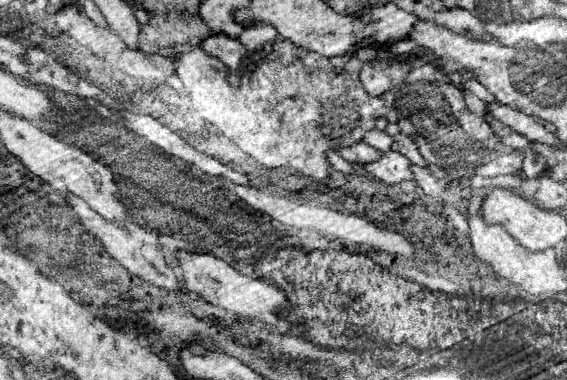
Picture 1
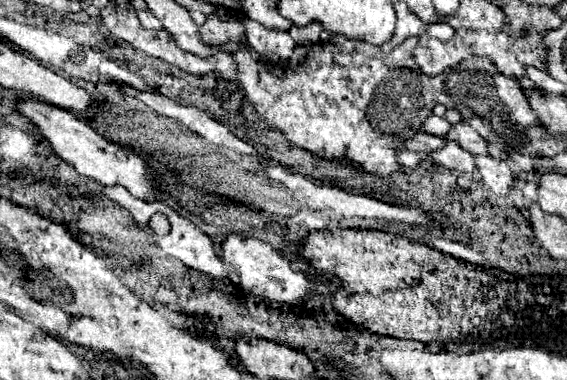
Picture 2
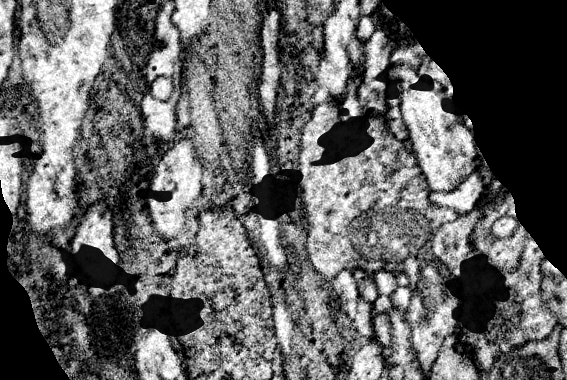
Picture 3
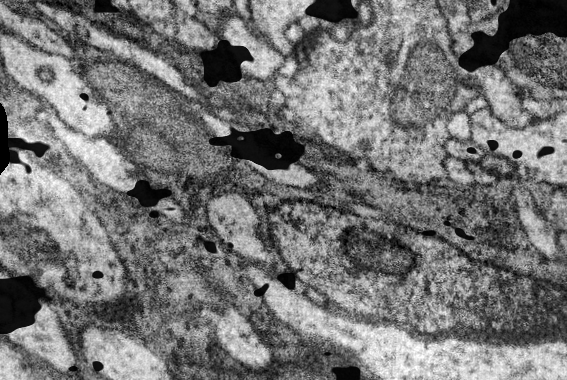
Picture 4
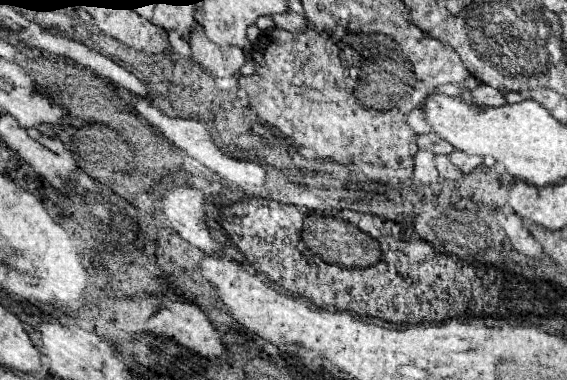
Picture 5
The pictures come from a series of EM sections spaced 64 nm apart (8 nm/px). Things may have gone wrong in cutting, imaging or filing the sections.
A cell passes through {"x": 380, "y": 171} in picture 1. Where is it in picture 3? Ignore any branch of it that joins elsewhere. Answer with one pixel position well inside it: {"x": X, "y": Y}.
{"x": 362, "y": 324}

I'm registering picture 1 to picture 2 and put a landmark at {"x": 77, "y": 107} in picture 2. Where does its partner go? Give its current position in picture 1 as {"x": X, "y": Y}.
{"x": 22, "y": 107}

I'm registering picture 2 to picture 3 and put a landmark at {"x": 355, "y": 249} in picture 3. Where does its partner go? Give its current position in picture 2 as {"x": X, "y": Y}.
{"x": 392, "y": 136}

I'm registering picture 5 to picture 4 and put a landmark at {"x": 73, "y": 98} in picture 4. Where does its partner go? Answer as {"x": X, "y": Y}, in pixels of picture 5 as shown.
{"x": 35, "y": 106}

